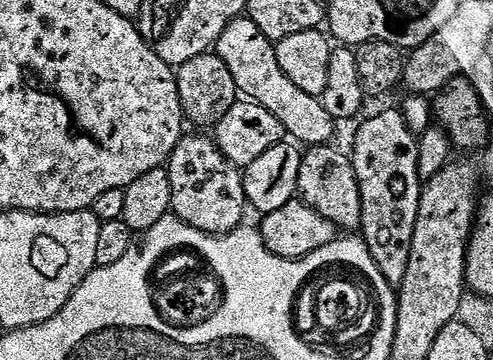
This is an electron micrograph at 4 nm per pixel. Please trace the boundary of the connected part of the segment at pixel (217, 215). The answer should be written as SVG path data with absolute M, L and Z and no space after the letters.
M191 133L185 134L180 140L180 144L174 149L174 153L169 157L166 164L167 171L169 173L170 179L170 189L172 190L172 206L171 214L175 215L177 219L182 220L182 222L198 229L199 231L207 233L207 235L229 235L229 233L236 227L241 226L245 222L244 210L249 210L249 201L247 199L246 189L244 188L244 176L242 174L241 168L237 167L236 164L228 160L220 151L220 146L216 144L215 138L206 136L204 133L196 133L200 135L191 135Z

